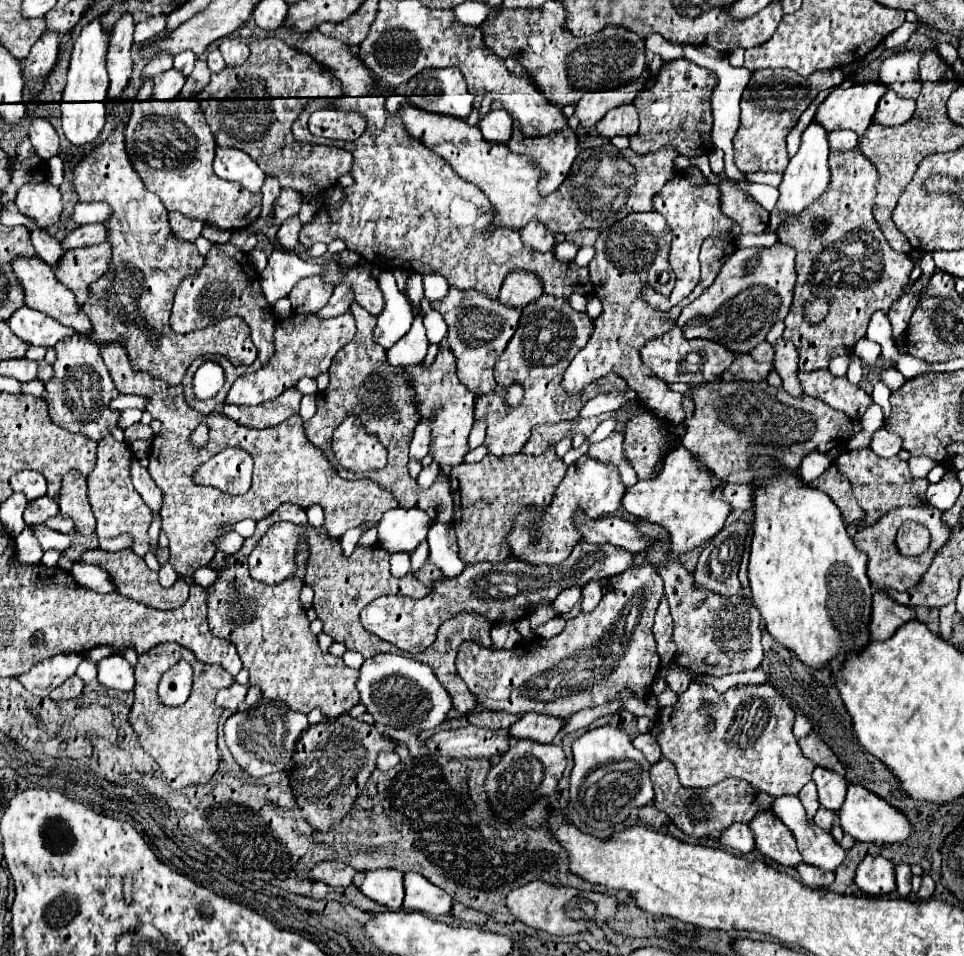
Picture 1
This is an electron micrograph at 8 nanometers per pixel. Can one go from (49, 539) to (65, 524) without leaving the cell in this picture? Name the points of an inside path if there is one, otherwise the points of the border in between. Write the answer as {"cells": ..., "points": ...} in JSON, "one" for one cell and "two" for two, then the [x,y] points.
{"cells":"two","points":[[45,523],[49,528],[52,528],[57,532],[62,532],[63,534],[72,534],[75,532]]}

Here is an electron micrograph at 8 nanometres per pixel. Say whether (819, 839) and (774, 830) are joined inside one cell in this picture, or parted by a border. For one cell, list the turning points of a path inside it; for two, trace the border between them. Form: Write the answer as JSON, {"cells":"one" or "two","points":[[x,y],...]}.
{"cells":"two","points":[[771,811],[793,833],[797,848],[802,856],[802,863]]}

